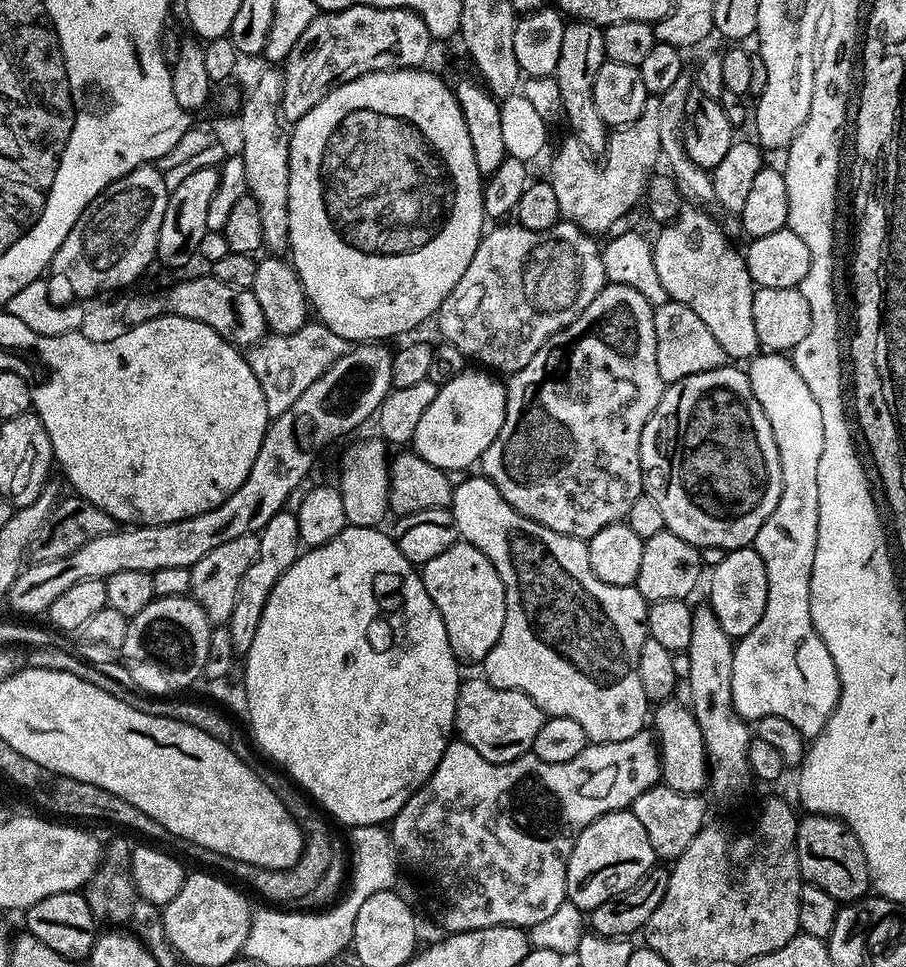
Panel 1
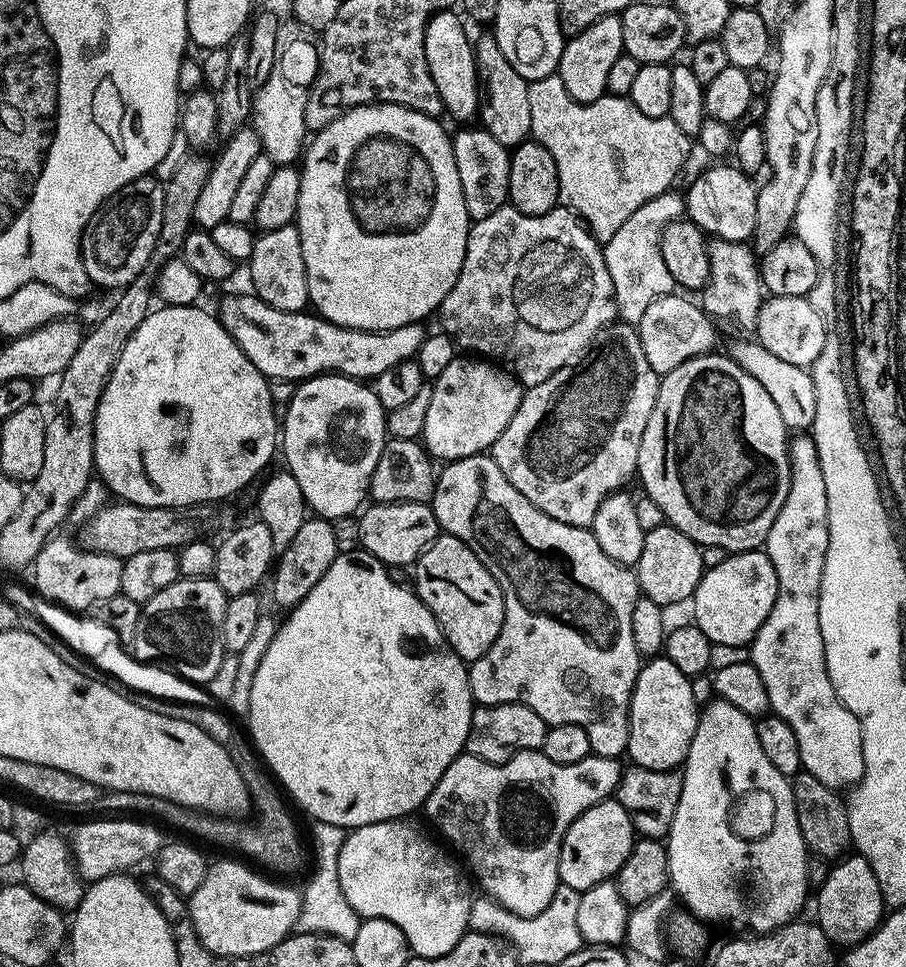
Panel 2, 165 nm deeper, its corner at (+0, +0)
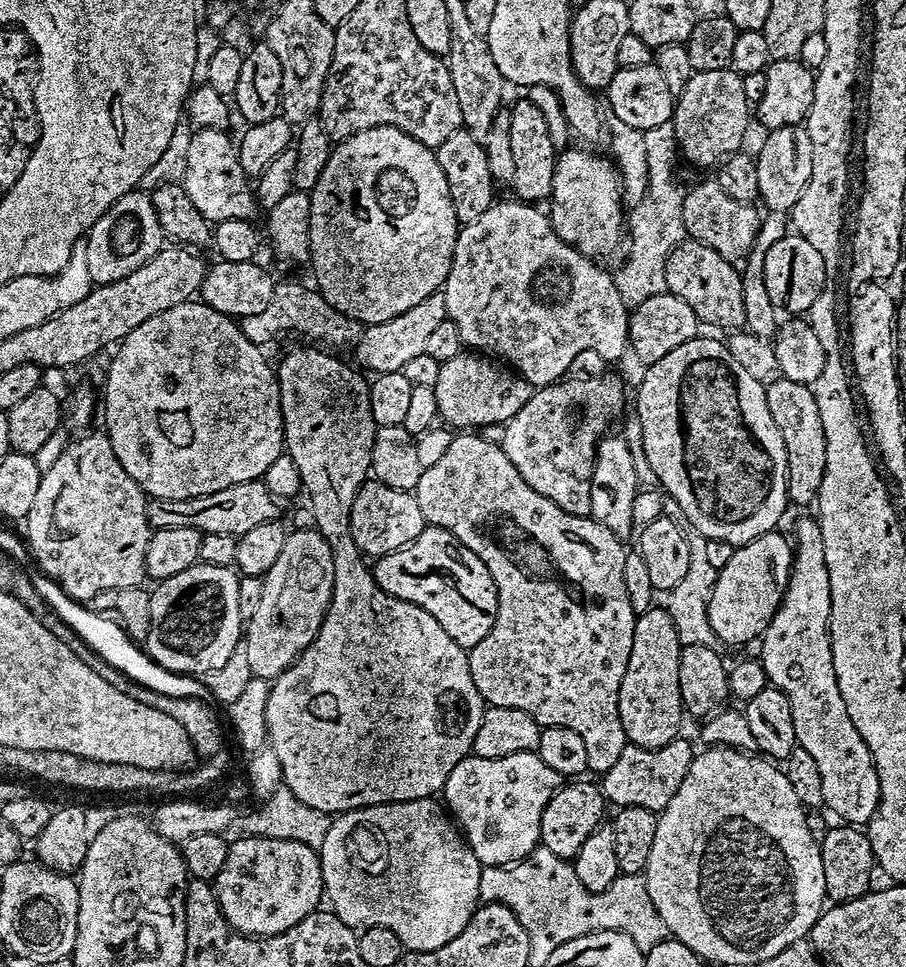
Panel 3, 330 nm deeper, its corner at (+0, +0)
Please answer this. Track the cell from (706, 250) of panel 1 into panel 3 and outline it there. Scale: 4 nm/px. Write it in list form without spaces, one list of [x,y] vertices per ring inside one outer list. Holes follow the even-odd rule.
[[[780,378],[777,384],[775,382],[767,385],[766,391],[768,393],[768,405],[770,406],[770,414],[774,414],[774,422],[778,422],[778,430],[782,434],[784,439],[784,445],[786,446],[786,454],[788,455],[788,463],[790,465],[790,500],[793,505],[796,504],[809,504],[811,505],[815,501],[818,490],[822,486],[822,480],[824,478],[824,431],[822,430],[822,414],[818,414],[816,409],[816,399],[814,394],[806,384],[794,384],[788,379]]]

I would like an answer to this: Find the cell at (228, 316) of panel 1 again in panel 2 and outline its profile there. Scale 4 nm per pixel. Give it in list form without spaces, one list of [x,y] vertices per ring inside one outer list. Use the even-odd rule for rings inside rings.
[[[255,294],[247,295],[226,297],[220,304],[218,324],[233,344],[240,347],[240,352],[246,354],[257,373],[272,382],[299,382],[321,374],[339,374],[372,382],[382,370],[390,370],[390,366],[398,362],[413,359],[426,335],[423,323],[398,326],[385,332],[343,328],[336,321],[325,320],[311,311],[278,310]]]

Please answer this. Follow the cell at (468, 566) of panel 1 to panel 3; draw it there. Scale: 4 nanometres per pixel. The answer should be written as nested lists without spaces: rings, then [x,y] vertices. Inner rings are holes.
[[[425,527],[417,540],[379,557],[374,564],[378,586],[394,598],[402,598],[430,614],[458,646],[471,650],[490,634],[498,614],[498,590],[490,570],[450,530]]]

